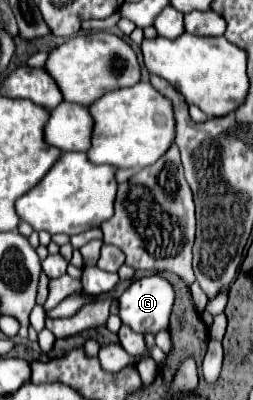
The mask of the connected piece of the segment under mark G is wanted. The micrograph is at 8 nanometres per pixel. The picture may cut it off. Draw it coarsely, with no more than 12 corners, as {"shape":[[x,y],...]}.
{"shape":[[158,274],[132,282],[118,316],[134,332],[168,328],[174,288]]}

